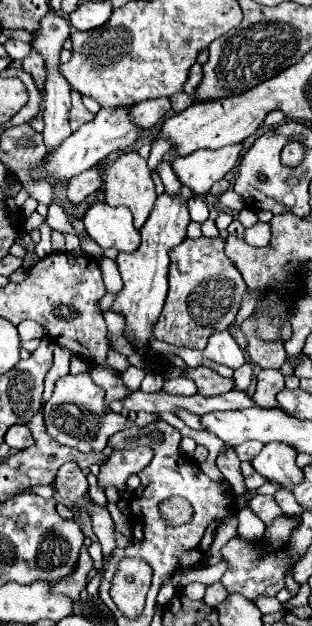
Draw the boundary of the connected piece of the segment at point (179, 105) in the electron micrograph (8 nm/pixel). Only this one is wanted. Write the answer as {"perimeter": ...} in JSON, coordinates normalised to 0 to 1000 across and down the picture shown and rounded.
{"perimeter":[[[580,147],[580,150],[567,150],[567,153],[554,153],[548,157],[548,169],[554,169],[554,179],[587,179],[619,166],[619,157],[606,153],[606,150],[593,150],[593,147]]]}

